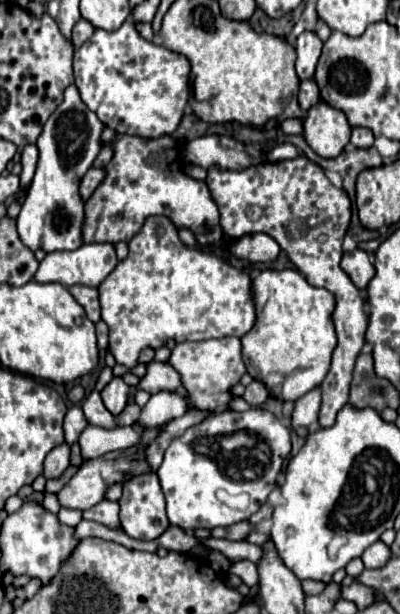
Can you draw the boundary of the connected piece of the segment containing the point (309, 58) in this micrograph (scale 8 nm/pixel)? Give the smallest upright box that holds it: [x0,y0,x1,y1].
[296,31,322,79]

